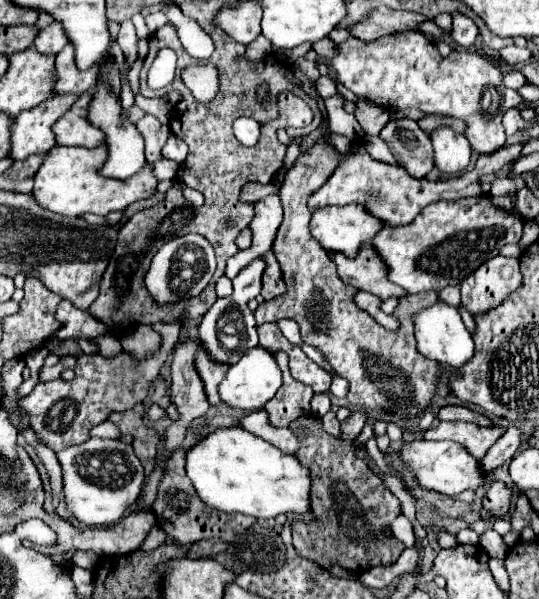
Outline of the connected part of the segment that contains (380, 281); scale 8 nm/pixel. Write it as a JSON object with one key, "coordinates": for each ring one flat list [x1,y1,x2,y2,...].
{"coordinates":[[364,244,356,260,348,260,346,256,332,254,336,266,338,266,338,276,346,282,356,286,358,290,368,290,376,294,378,298,404,298,408,296,398,284,392,284,386,276,386,264,380,260,380,254,372,248,372,244]]}

